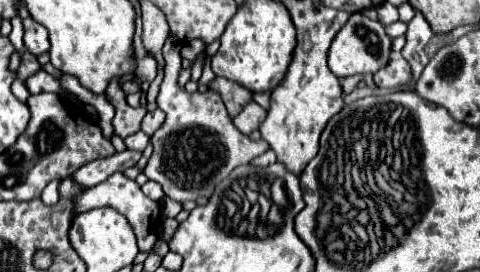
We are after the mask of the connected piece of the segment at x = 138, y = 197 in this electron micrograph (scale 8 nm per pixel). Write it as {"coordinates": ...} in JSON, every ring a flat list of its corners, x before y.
{"coordinates":[[116,172,114,176,110,176,106,182,98,184,96,188,88,188,86,192,80,192,76,198,74,198,74,214,82,214,86,210,94,210,94,208,102,208,102,206,110,206,114,208,116,212,120,212,122,216,126,216,126,220,130,222,134,234,136,234,136,240,138,240,138,248,140,252,150,252,158,240,158,232,154,232,154,226,158,224,158,218,160,218,160,202,154,202,150,200,142,190,140,186,126,178,123,172]]}

